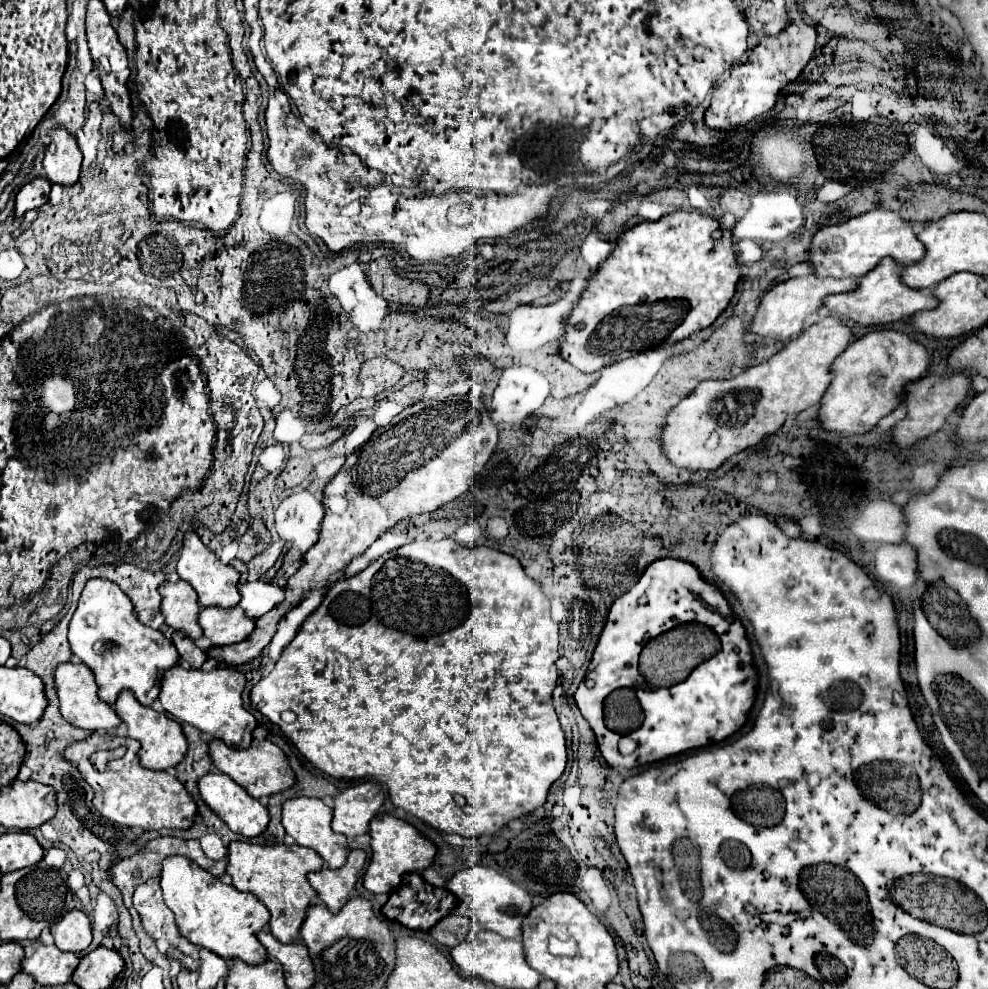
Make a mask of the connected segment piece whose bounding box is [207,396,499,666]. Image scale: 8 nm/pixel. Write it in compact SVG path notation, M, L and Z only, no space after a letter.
M449 396L431 404L417 402L411 406L411 426L407 410L397 414L389 424L395 426L389 426L389 430L379 436L371 436L345 460L337 476L323 488L325 518L319 542L303 556L303 564L287 580L285 600L257 620L247 640L229 646L211 646L207 650L209 658L227 662L229 666L239 666L257 658L271 642L279 620L301 602L305 592L325 588L333 574L343 570L355 556L363 554L399 520L433 512L459 498L471 486L473 476L483 470L499 440L499 430L489 410L481 400L471 400L471 396Z

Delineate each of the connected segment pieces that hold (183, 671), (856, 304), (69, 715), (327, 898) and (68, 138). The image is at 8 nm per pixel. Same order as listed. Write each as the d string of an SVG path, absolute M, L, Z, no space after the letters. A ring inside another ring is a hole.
M169 668L161 678L159 702L165 712L173 714L177 720L199 728L209 738L219 738L231 748L247 748L253 740L251 732L257 720L251 712L243 708L241 692L245 688L245 676L235 668L217 668L213 672L193 670L193 668Z
M883 258L875 270L867 272L863 278L859 278L859 284L855 290L847 292L847 294L833 294L827 296L827 300L823 300L823 306L835 310L835 314L849 318L857 324L863 326L875 326L875 324L889 324L893 320L901 320L907 316L913 316L921 310L933 310L939 302L927 292L927 290L913 290L907 288L901 278L899 278L901 266L891 260L891 258Z
M73 662L59 664L55 668L55 688L57 688L57 696L59 696L59 710L61 710L63 718L69 720L73 726L85 728L89 732L95 732L95 730L111 732L121 724L121 718L113 710L113 706L99 700L95 676L85 664L73 664Z
M355 848L349 852L343 868L337 868L337 870L321 868L319 872L309 872L307 876L309 884L313 886L313 890L317 892L321 902L329 908L331 914L337 914L343 908L343 904L351 898L351 892L365 866L365 860L367 860L367 854Z
M55 126L49 130L49 146L45 148L45 174L47 180L59 182L63 186L71 186L79 178L81 170L81 150L77 146L77 138L69 134L63 126Z

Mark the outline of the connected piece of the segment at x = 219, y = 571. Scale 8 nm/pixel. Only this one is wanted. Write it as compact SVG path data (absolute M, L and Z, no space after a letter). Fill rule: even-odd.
M187 530L185 538L183 538L183 548L181 548L181 556L177 560L177 574L181 576L181 580L189 582L193 586L193 590L199 596L199 606L211 606L211 604L219 604L221 608L233 608L239 604L241 596L237 590L237 582L239 582L239 572L227 564L223 564L215 552L211 552L201 538L197 536L195 530ZM201 594L205 594L205 598L201 598Z

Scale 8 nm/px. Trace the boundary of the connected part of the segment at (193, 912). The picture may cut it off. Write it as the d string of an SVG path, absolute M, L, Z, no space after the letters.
M169 856L163 860L159 884L167 908L175 914L179 932L189 942L207 948L225 960L241 958L247 964L261 964L267 960L267 950L259 944L255 934L269 922L269 910L257 896L223 884L185 856Z

